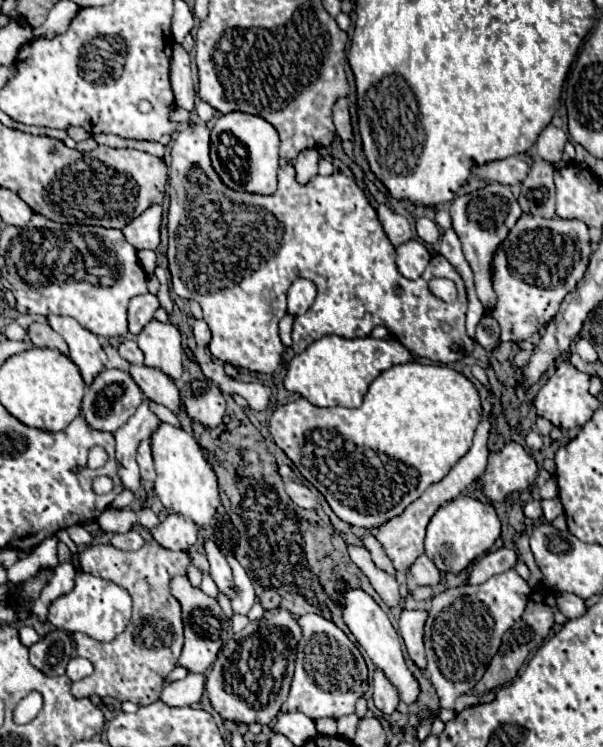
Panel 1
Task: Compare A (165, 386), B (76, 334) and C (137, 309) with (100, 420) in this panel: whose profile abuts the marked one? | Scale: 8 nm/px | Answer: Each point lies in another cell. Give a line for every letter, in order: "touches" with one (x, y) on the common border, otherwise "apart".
A: touches (137, 385)
B: touches (94, 377)
C: apart

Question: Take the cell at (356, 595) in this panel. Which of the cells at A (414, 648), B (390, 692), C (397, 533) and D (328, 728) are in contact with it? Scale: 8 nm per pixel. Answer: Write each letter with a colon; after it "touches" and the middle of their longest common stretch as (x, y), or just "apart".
A: touches (397, 630)
B: touches (389, 680)
C: apart
D: apart

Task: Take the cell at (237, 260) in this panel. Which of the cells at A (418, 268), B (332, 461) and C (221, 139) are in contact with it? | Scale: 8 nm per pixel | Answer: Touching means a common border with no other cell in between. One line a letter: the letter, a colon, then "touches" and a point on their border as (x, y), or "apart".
A: touches (401, 272)
B: touches (431, 362)
C: touches (228, 186)

